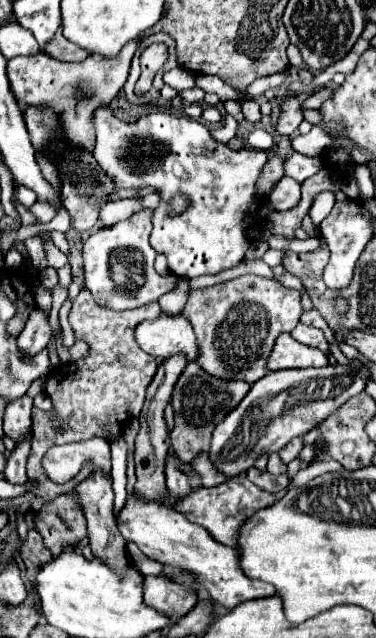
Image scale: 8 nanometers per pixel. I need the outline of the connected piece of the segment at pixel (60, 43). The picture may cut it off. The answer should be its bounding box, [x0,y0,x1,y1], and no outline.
[43,27,89,63]

